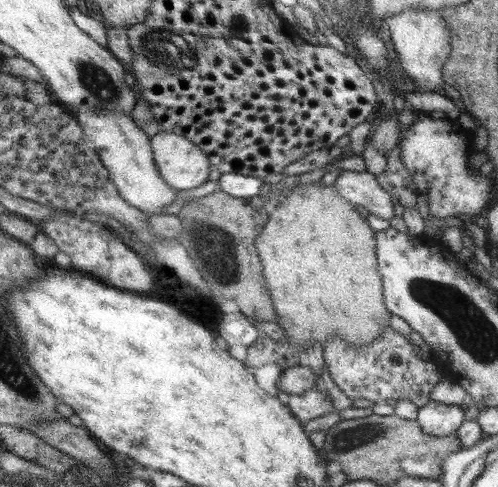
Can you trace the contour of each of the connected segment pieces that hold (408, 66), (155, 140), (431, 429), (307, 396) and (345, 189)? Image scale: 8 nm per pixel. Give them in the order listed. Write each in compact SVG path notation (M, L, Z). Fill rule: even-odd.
M411 8L393 14L385 21L390 29L390 40L394 45L392 50L395 52L396 63L400 64L400 68L406 72L410 80L414 80L414 86L420 92L434 91L440 87L445 81L442 78L442 69L452 47L450 47L450 35L445 20L440 17L438 11Z
M173 132L151 136L153 159L164 182L176 190L190 190L210 176L208 155L191 140Z
M430 401L417 412L417 423L422 432L430 436L450 436L460 428L464 420L465 409L448 404Z
M316 388L300 395L290 395L285 405L302 422L308 422L335 410L328 392L322 393Z
M340 169L333 185L340 196L354 205L364 206L368 212L384 220L394 216L392 196L378 184L368 171L356 172Z

